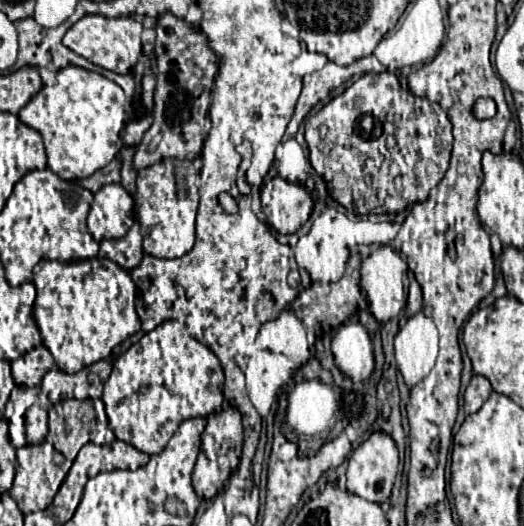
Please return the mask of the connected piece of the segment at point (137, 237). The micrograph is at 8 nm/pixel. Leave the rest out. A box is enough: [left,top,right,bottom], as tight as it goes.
[99,224,143,270]

